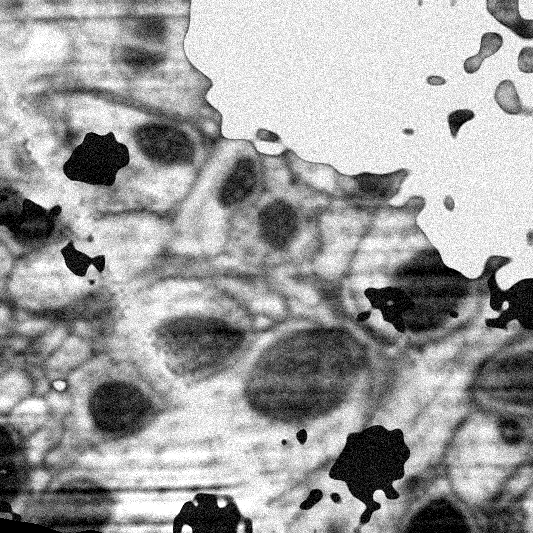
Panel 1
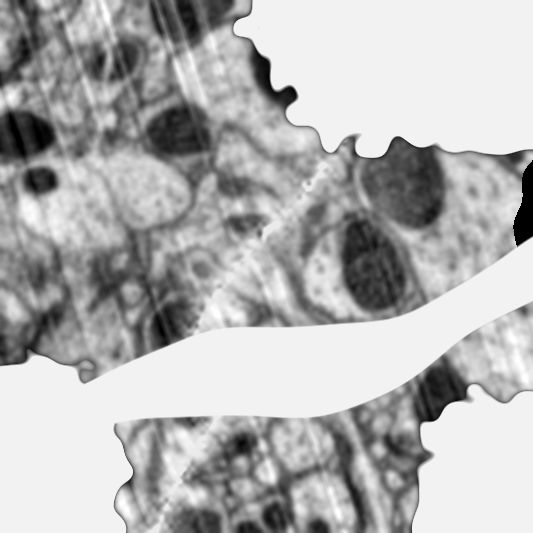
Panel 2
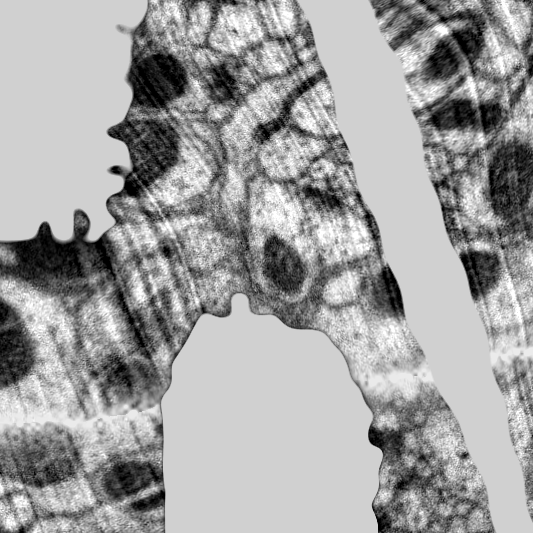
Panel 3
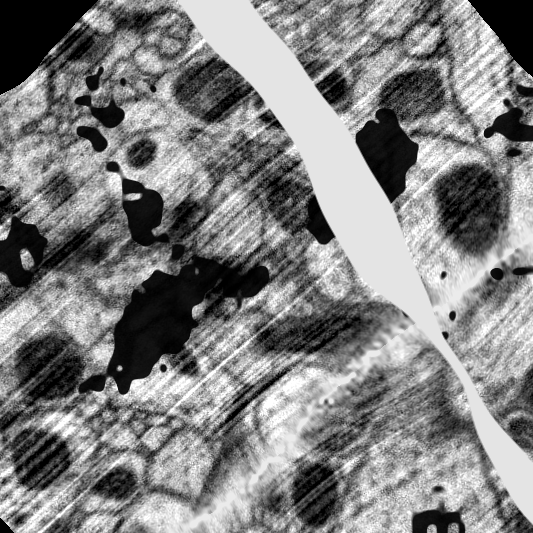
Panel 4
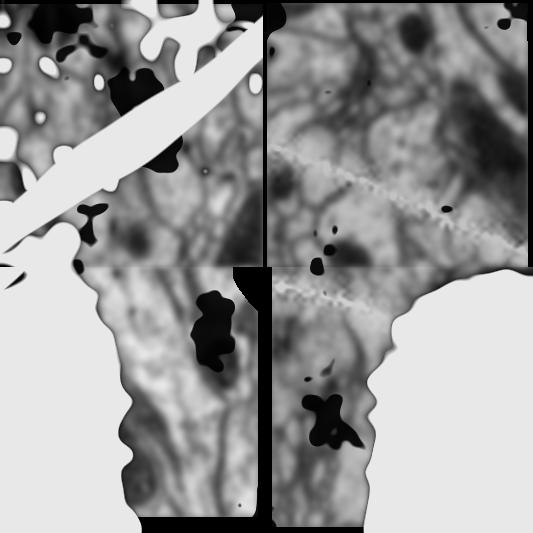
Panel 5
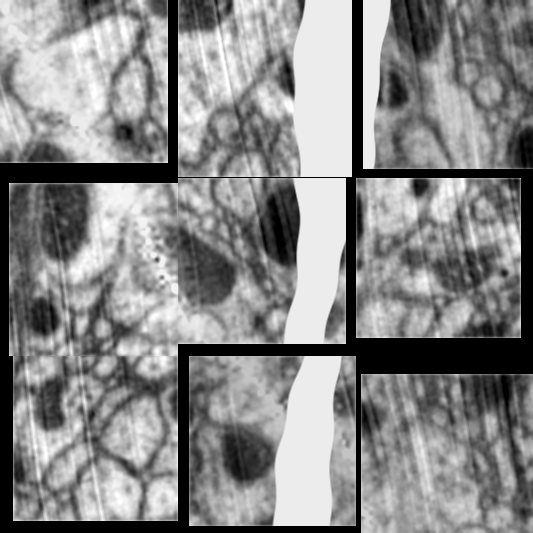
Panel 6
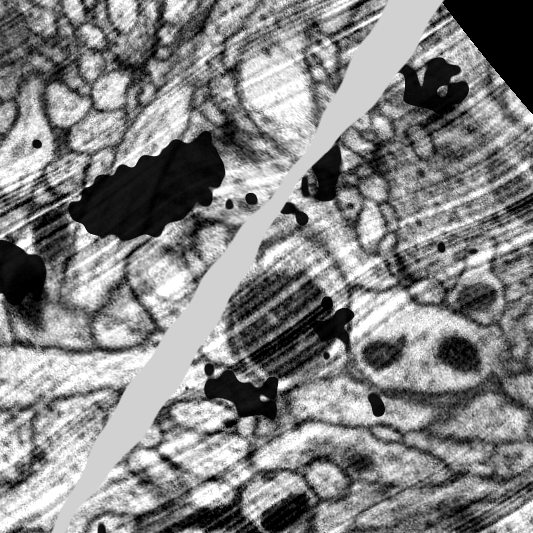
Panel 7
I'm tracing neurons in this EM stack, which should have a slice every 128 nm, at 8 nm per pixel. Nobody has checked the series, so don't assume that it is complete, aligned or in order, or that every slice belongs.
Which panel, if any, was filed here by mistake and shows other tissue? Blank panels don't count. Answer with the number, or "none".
7

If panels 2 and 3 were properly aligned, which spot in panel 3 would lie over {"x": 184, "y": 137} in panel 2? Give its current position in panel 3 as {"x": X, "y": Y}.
{"x": 138, "y": 388}

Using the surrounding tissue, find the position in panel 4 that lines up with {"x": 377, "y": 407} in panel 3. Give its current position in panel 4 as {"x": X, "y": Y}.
{"x": 55, "y": 259}

